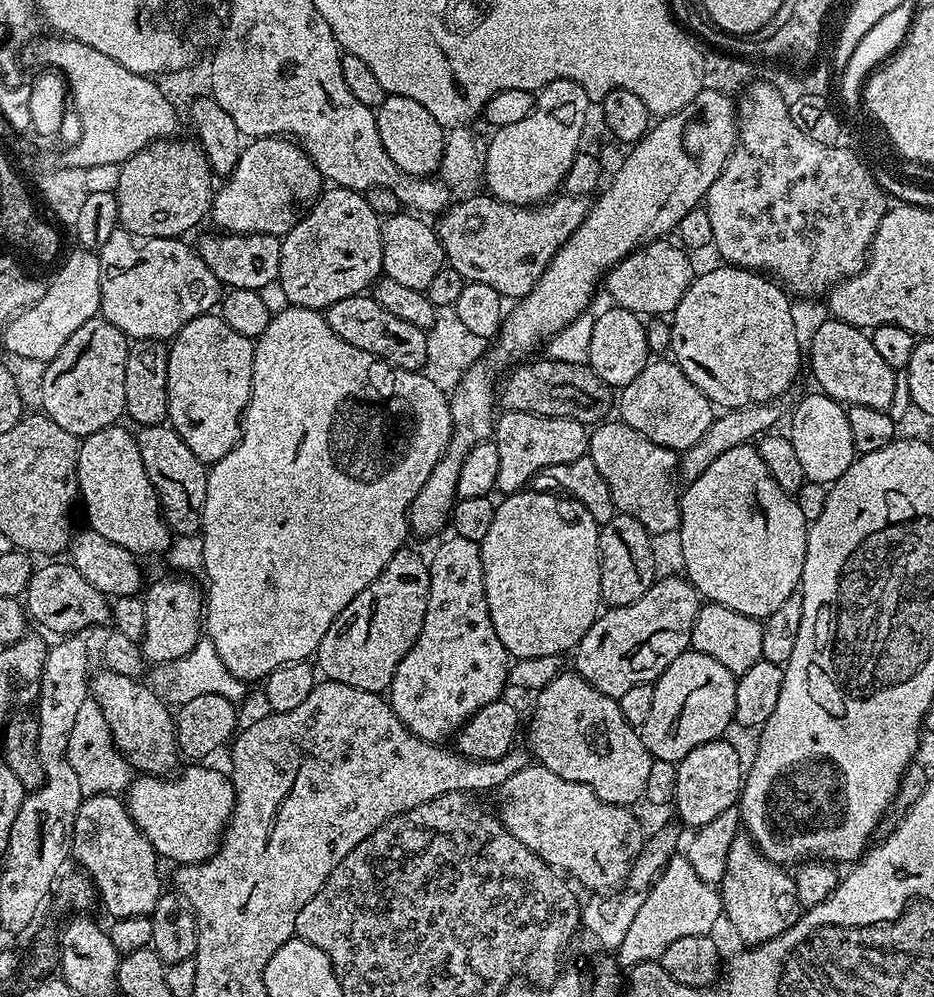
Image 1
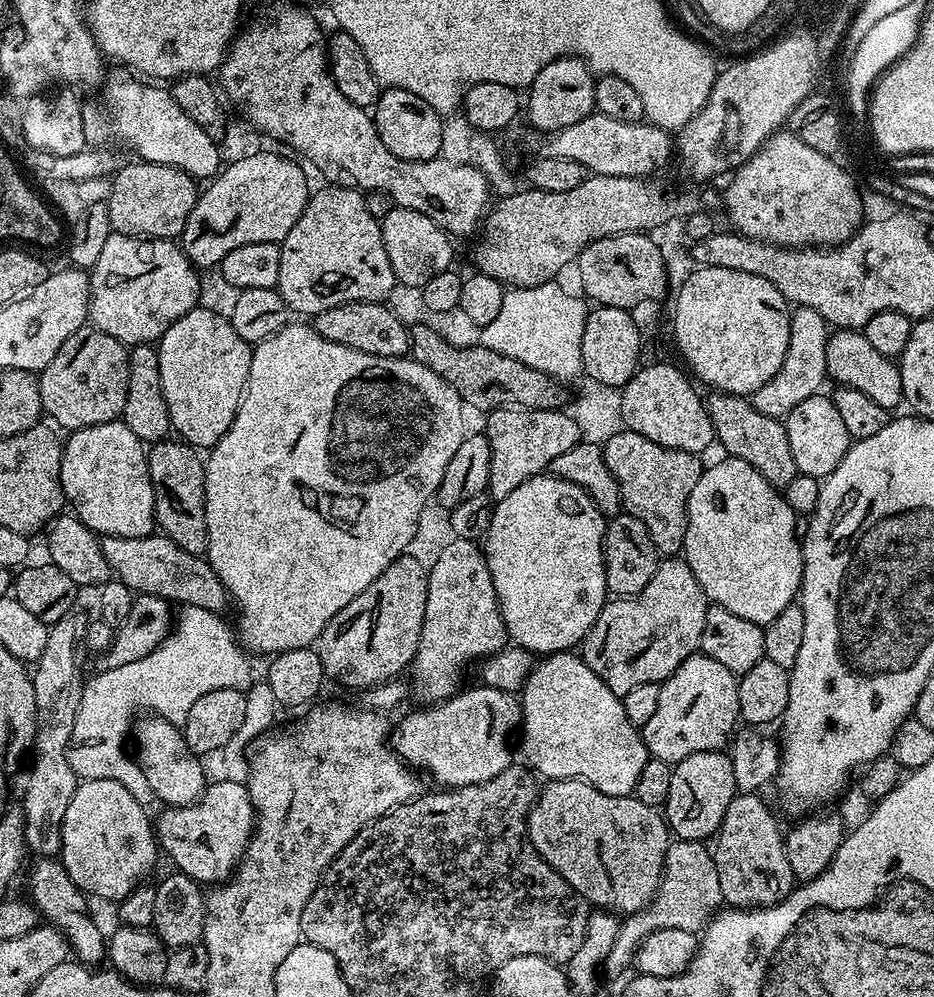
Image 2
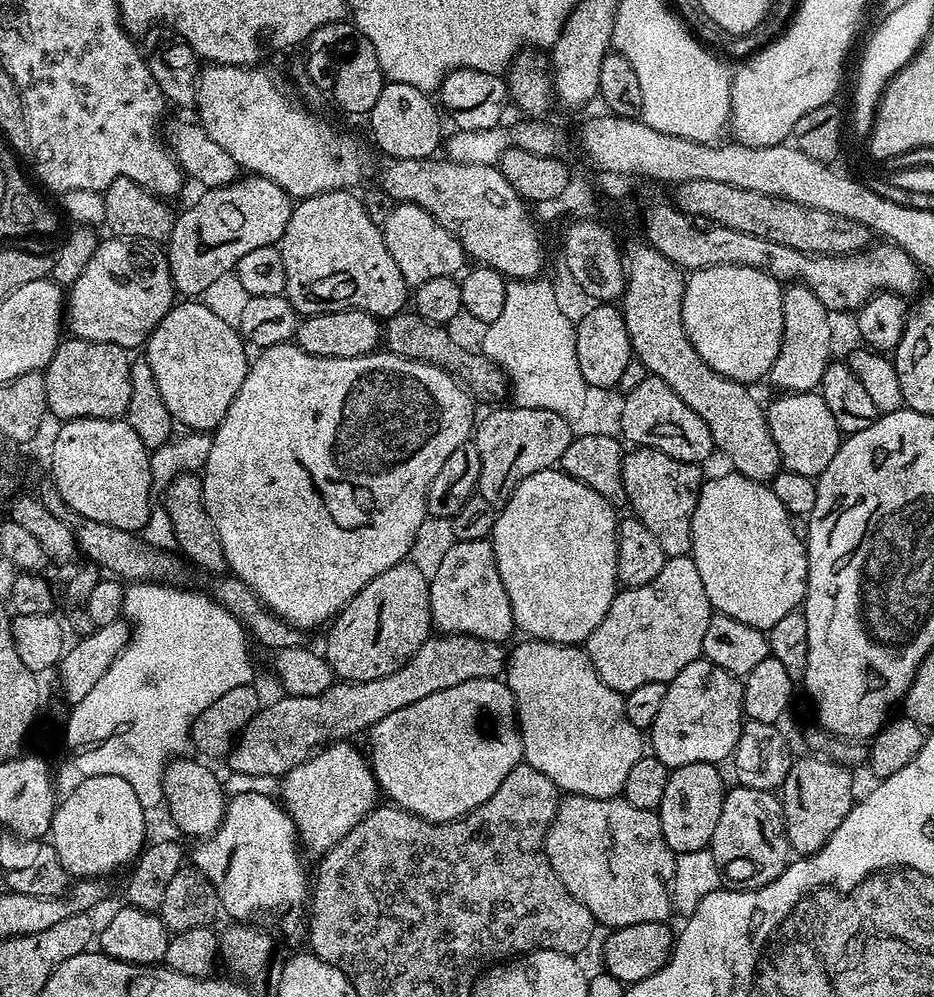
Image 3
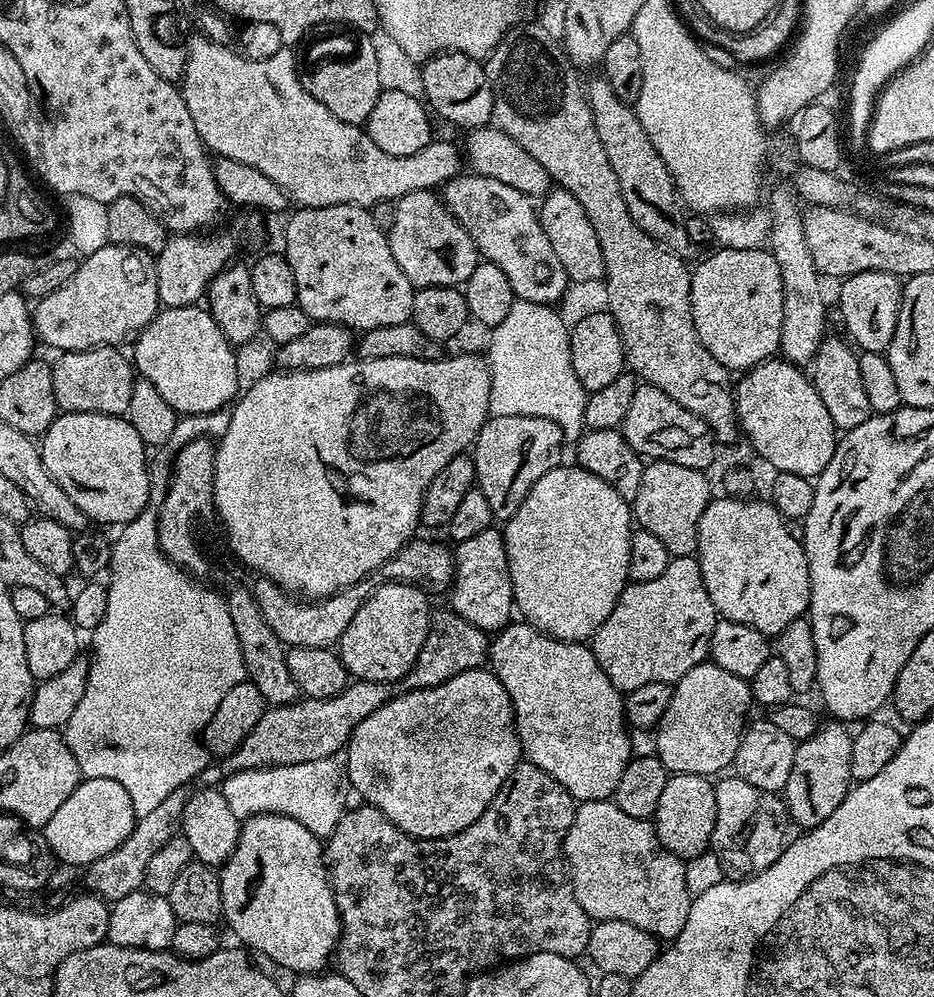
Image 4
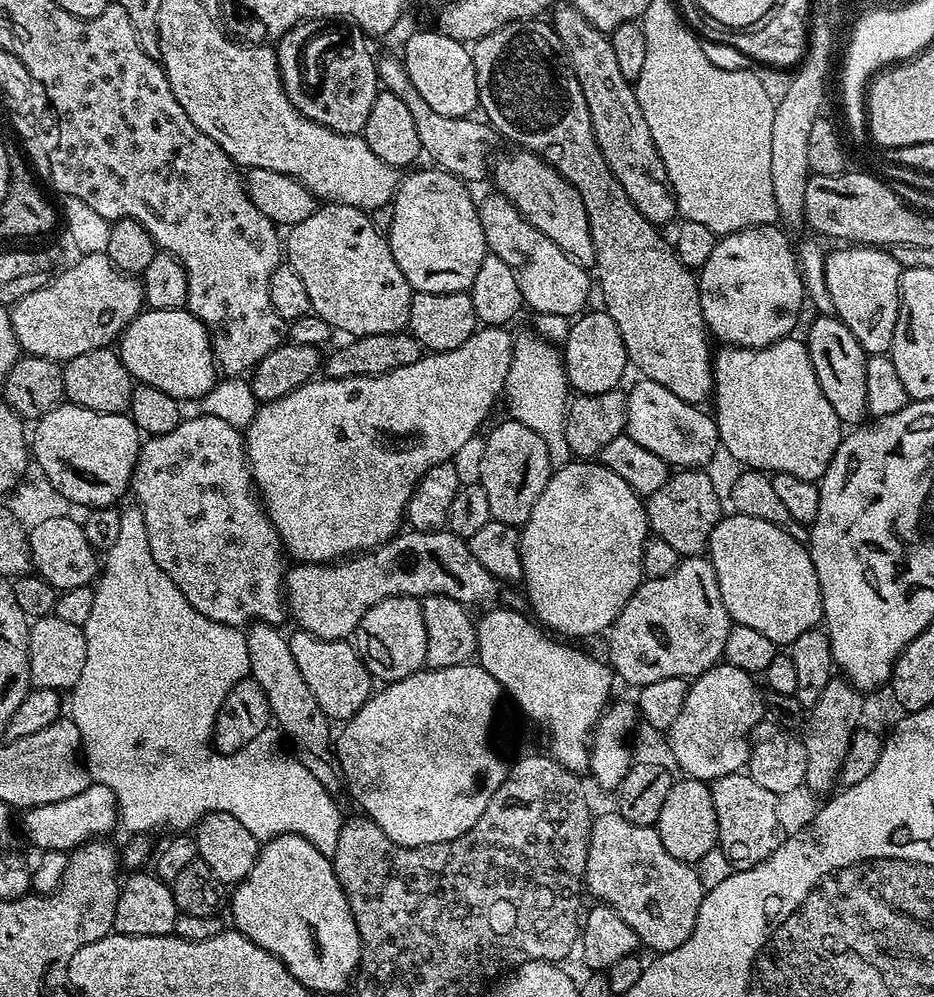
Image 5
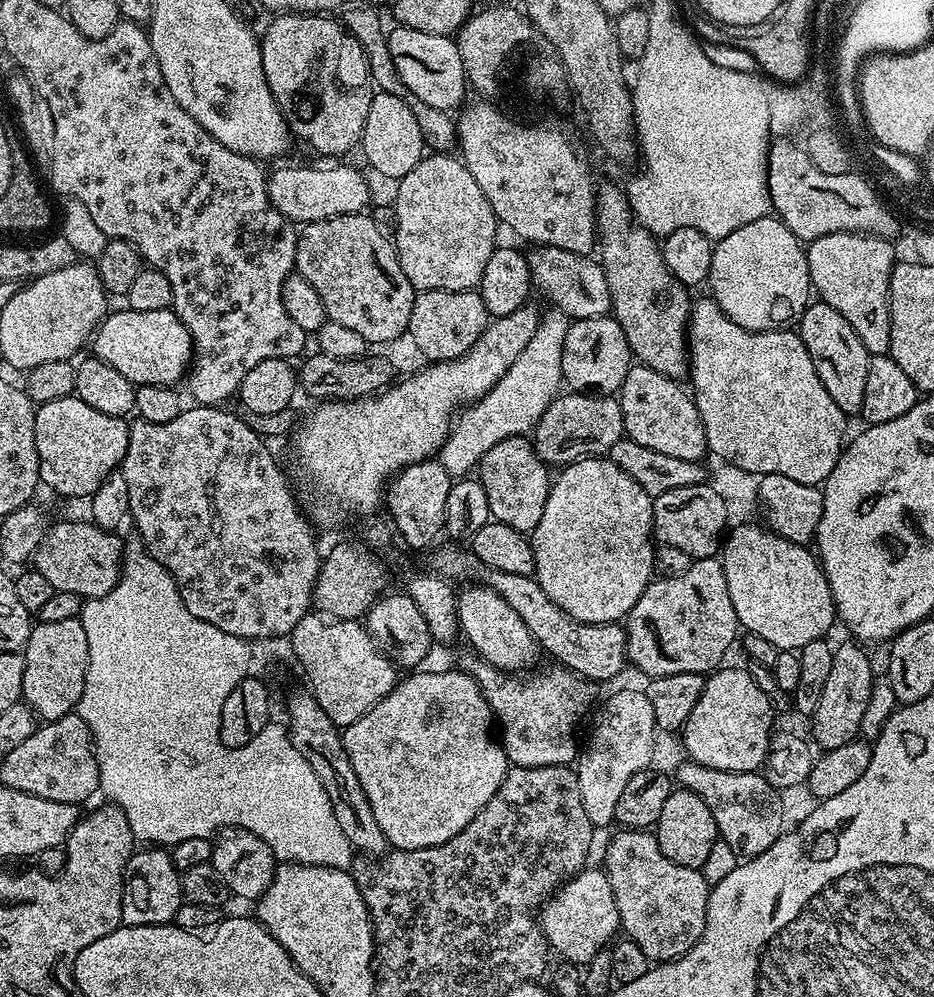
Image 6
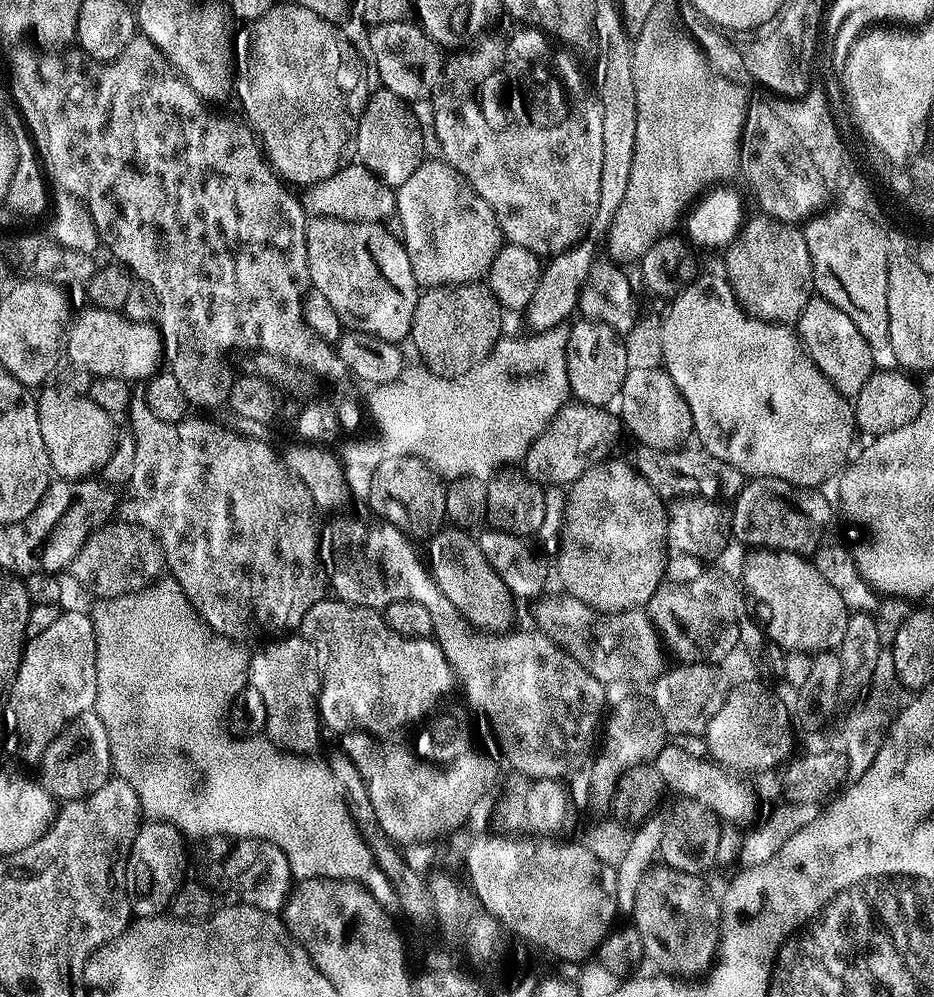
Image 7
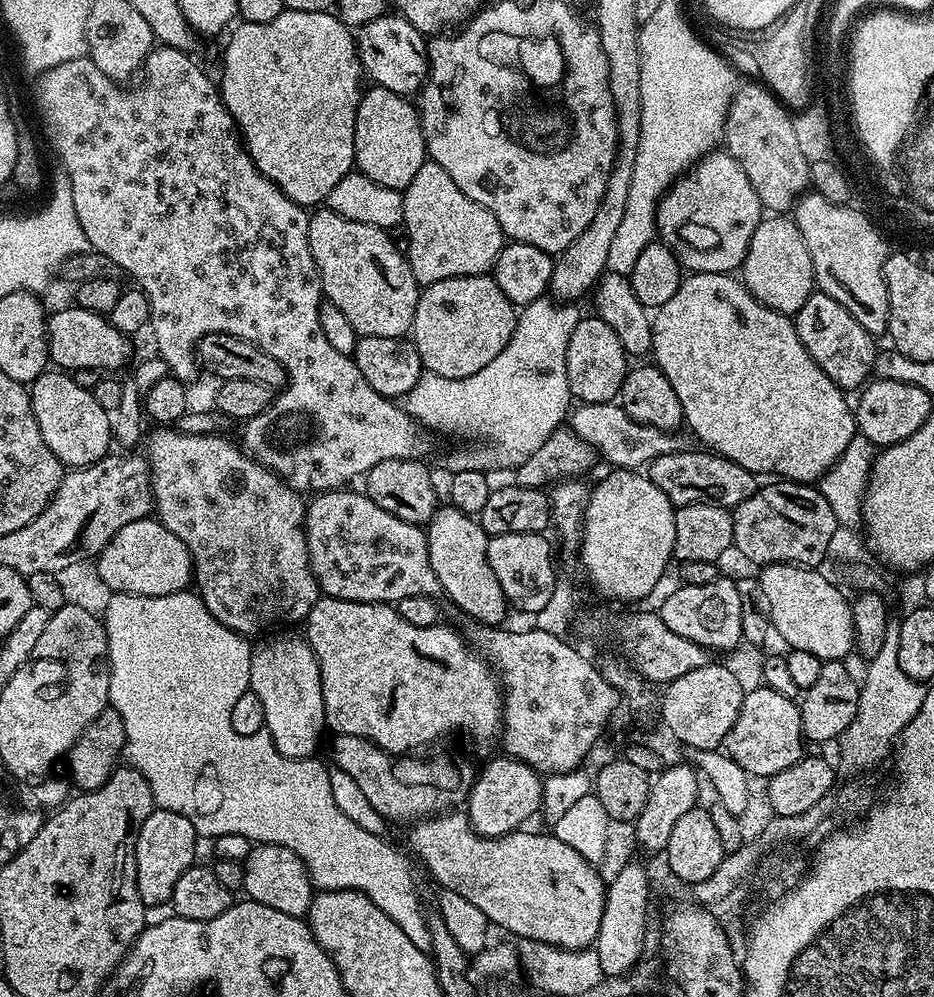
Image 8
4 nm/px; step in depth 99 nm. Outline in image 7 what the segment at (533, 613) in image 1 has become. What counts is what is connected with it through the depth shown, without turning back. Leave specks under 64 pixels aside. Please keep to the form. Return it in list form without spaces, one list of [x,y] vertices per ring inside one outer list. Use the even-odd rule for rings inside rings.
[[[604,458],[592,462],[567,489],[568,501],[564,504],[564,525],[560,528],[560,553],[554,560],[554,572],[560,575],[560,584],[567,595],[586,602],[599,612],[625,612],[643,609],[650,598],[665,583],[664,567],[668,557],[668,510],[665,497],[660,496],[638,474],[627,459]]]

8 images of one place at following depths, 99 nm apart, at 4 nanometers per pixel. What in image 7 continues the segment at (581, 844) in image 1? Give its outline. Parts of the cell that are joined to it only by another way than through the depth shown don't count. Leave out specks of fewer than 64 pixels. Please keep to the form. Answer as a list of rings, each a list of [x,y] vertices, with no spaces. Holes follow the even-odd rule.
[[[652,866],[648,869],[645,875],[638,882],[638,890],[636,894],[636,905],[634,910],[630,913],[631,923],[636,928],[638,934],[641,936],[642,946],[644,947],[644,955],[650,961],[653,960],[657,964],[659,971],[664,974],[671,974],[676,978],[690,978],[694,972],[701,972],[707,969],[713,963],[714,957],[720,947],[720,902],[719,899],[708,889],[708,884],[704,881],[703,875],[695,876],[694,874],[686,874],[682,870],[674,870],[667,866]]]

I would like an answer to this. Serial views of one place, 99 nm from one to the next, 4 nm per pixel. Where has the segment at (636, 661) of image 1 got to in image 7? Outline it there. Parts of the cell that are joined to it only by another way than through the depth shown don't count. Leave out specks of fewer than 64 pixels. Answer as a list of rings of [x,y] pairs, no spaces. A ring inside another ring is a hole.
[[[705,570],[698,578],[694,578],[694,582],[661,584],[660,589],[650,598],[646,606],[647,614],[652,619],[652,625],[656,628],[656,634],[662,641],[663,647],[667,651],[669,648],[677,656],[675,658],[677,661],[685,664],[721,662],[726,654],[739,644],[739,624],[744,612],[742,610],[745,597],[742,595],[741,585],[737,581],[736,584],[724,572]]]

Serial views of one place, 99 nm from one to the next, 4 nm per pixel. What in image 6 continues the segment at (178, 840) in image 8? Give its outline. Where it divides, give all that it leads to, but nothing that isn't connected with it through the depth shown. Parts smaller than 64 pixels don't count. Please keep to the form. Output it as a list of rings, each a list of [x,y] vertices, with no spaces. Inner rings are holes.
[[[144,846],[133,851],[124,867],[122,921],[127,926],[154,926],[175,921],[182,903],[181,873],[174,866],[171,851],[160,846]]]

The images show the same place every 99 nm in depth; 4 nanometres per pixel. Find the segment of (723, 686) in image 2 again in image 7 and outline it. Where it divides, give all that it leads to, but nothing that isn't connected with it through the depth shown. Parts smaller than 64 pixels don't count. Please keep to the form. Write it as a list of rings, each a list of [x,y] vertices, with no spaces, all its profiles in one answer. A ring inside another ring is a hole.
[[[762,682],[733,683],[702,737],[712,760],[733,773],[748,774],[746,772],[779,769],[793,755],[792,728],[789,705],[787,708],[766,685]]]

